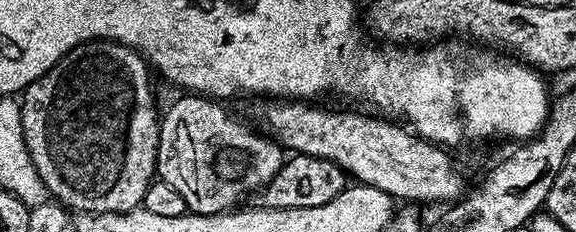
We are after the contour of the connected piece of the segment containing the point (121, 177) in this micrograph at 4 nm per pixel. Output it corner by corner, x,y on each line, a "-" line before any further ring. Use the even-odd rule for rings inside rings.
98,40
84,42
71,48
71,52
64,54
46,74
39,76
39,80
35,80
24,90
23,97
20,99
21,123
23,124
21,134
25,137
27,152
43,180
46,191
60,205
70,211
83,214
126,214
129,210
138,209
144,203
147,188
155,181
157,173
157,149
159,148
159,132
161,131
159,110
157,114
156,108
153,107
153,90
149,87
149,74
151,75
150,67
136,50
124,46
121,42

